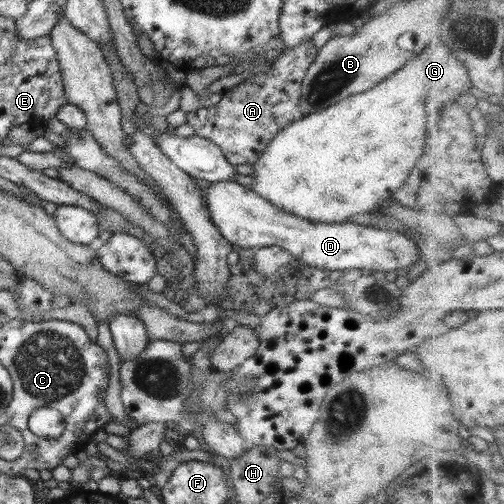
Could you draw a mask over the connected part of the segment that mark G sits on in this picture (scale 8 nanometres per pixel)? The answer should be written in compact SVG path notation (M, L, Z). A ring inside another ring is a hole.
M441 42L427 44L411 60L413 62L393 72L377 86L351 94L319 112L305 114L279 130L252 164L253 181L249 188L283 212L325 224L341 224L355 214L374 212L386 204L415 166L419 150L423 148L425 122L431 122L431 114L425 114L423 104L431 104L431 108L439 104L439 108L443 108L443 102L459 98L459 94L472 85L469 68Z

